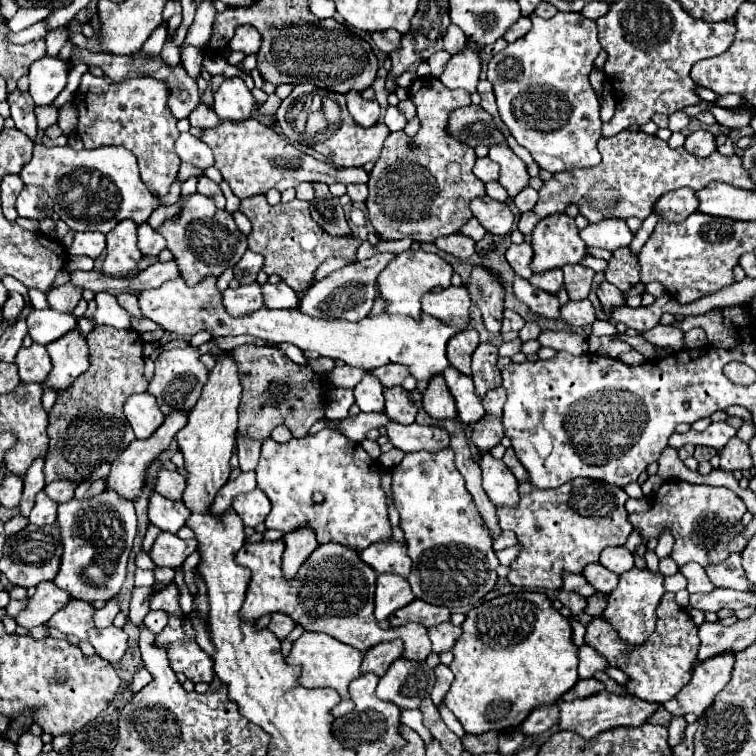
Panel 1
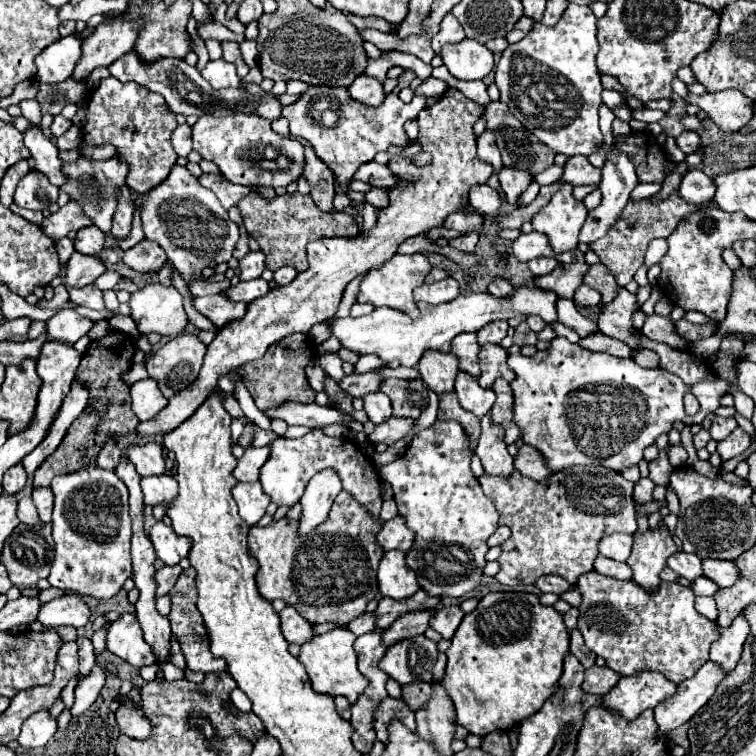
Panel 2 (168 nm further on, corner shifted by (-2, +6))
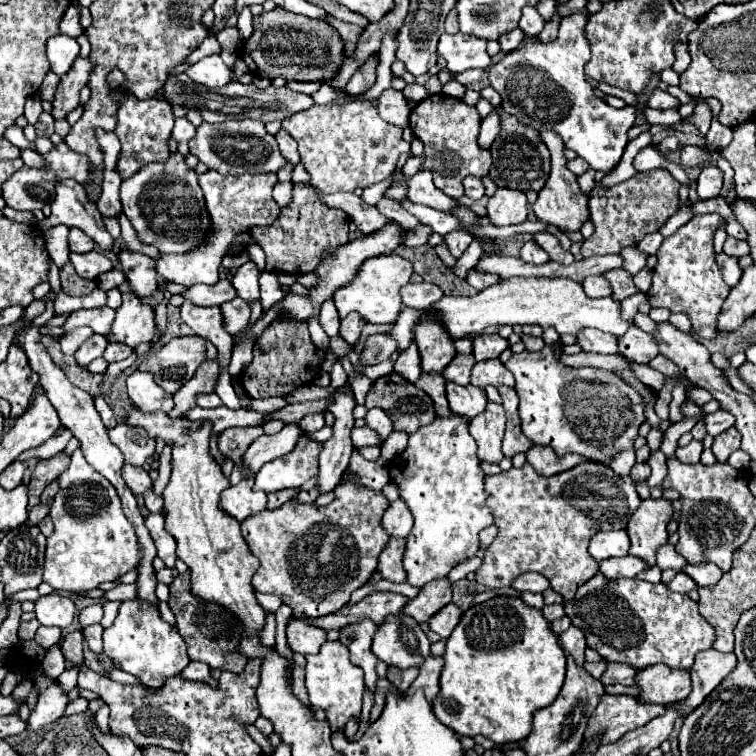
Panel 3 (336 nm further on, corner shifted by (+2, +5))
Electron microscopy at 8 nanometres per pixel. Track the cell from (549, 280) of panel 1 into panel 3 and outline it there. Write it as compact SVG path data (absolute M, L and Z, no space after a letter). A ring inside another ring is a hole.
M532 238L528 242L524 242L524 246L520 250L520 258L530 264L544 264L550 260L548 254L544 250L540 250L540 246L536 246L536 242L532 242Z

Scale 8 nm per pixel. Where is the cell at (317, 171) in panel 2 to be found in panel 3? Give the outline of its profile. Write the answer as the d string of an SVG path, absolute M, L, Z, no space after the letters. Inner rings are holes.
M280 128L280 132L276 134L276 140L278 140L278 148L280 148L282 156L286 158L286 162L288 164L298 164L300 162L300 154L298 154L296 140L284 128Z

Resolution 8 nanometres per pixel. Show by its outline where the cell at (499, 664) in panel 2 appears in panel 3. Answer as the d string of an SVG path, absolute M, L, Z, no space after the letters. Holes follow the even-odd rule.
M496 596L496 598L490 598L490 600L482 602L482 604L476 604L476 606L472 606L470 610L466 610L466 612L462 614L458 626L454 628L454 634L452 634L452 636L448 638L448 642L446 642L444 660L446 660L446 664L444 664L444 670L442 670L442 676L440 676L440 692L438 692L438 698L432 700L432 708L434 708L436 718L438 718L444 726L448 726L448 728L452 728L454 732L458 732L460 736L470 736L470 738L474 738L474 736L486 736L486 738L490 738L490 740L496 742L496 744L522 742L522 740L528 736L528 730L532 730L532 714L534 714L536 710L544 708L544 706L550 706L550 704L556 700L556 696L558 696L558 692L560 692L560 686L562 686L562 682L564 682L564 674L566 674L566 656L564 656L564 652L562 652L562 648L560 648L560 644L558 644L558 638L554 638L554 634L552 634L552 630L550 630L550 622L542 616L540 610L526 606L526 604L524 604L520 598L516 598L516 596L514 596L514 598L512 598L512 596Z

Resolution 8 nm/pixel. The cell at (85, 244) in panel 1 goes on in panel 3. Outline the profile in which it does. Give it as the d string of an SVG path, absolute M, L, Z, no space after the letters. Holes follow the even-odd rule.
M70 228L70 236L68 236L68 248L70 248L70 252L90 252L90 250L94 250L94 242L92 242L92 238L88 238L82 230L78 230L78 228Z

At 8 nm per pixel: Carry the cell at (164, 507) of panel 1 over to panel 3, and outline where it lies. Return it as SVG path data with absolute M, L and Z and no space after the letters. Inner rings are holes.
M126 464L124 470L122 470L122 478L134 494L142 494L152 486L152 480L150 480L148 472L144 468L138 468L138 466L128 466Z

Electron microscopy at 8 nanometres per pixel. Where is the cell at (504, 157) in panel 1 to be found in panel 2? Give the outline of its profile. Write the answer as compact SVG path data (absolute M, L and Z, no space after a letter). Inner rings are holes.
M502 167L502 171L498 173L500 185L502 185L502 193L506 197L508 203L516 203L520 193L528 189L528 185L534 181L532 173L526 173L524 169L512 169L512 167Z

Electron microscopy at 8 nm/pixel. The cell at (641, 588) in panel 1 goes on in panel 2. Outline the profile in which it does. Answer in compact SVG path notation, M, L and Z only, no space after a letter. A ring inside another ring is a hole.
M660 527L654 531L648 529L644 535L634 535L634 549L626 561L632 569L632 581L642 585L648 593L656 593L662 583L660 573L672 553L676 553L676 545Z

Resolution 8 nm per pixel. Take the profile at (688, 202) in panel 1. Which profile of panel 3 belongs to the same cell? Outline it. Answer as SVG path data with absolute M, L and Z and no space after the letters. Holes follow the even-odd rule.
M708 164L700 172L700 176L696 180L696 186L698 186L698 196L702 200L718 196L720 188L722 188L722 170L718 166L714 166L714 164Z

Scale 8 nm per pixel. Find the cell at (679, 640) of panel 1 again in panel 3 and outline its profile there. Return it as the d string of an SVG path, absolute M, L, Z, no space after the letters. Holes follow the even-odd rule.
M598 572L578 588L576 598L566 602L564 608L572 624L584 632L588 640L588 648L596 650L608 662L624 662L636 666L638 670L654 664L668 664L672 668L690 670L694 656L702 650L712 648L712 640L714 640L714 628L704 618L700 618L698 604L692 602L686 594L670 592L668 588L664 588L662 582L650 584L636 578L608 580L604 574Z

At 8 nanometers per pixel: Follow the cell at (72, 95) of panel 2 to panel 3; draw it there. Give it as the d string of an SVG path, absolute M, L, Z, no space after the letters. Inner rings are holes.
M48 72L48 74L46 74L46 78L44 78L42 86L40 86L40 92L38 92L42 100L48 100L48 102L52 102L52 98L54 98L54 94L56 94L58 80L60 80L60 78L58 78L54 72Z

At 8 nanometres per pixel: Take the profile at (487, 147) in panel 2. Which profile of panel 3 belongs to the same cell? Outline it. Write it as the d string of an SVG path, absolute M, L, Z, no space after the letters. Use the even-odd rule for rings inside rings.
M492 110L484 120L482 120L482 130L480 130L480 136L478 136L478 142L482 148L490 148L494 138L498 136L500 132L500 114L496 110Z

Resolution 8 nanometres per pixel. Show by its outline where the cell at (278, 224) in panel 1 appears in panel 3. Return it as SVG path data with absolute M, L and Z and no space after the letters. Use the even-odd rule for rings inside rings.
M294 184L292 204L282 208L282 214L274 224L252 228L250 236L258 240L260 248L266 254L266 272L302 276L316 270L316 266L320 264L320 254L324 254L328 246L342 246L344 242L348 242L348 224L348 214L324 206L312 186Z

